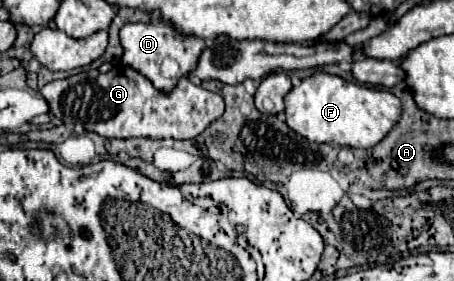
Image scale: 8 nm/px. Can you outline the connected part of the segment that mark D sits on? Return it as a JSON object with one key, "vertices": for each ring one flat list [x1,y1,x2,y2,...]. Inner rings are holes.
{"vertices":[[150,21,150,23,130,23,130,25,124,25,124,27,120,29,120,45,122,45,122,49,124,49,124,53,122,53,122,63,128,65,128,67,132,67,132,69,136,69,140,75,144,75,148,81,152,81,152,85,154,85,160,93,166,93,166,95,172,93,172,89,176,87,176,83,178,83,180,77,188,75,188,73,196,67,196,63,198,63,198,59,200,59,200,55,202,55,202,51,204,51,204,41,202,41,202,39,184,37,184,35,176,33,176,31,172,29,172,25,168,25,168,23,164,23,164,21],[166,57,174,59,174,61,180,65,178,75,172,77,172,79,166,79,166,77,160,75,160,65,162,65,162,61,164,61]]}

